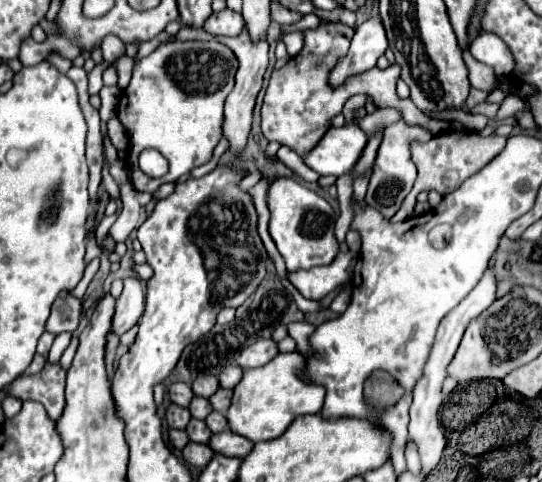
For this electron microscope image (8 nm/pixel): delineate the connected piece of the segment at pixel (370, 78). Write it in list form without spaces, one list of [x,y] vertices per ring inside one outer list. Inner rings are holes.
[[[322,19],[316,29],[304,31],[304,47],[292,59],[292,63],[286,63],[282,69],[272,71],[272,77],[266,87],[266,95],[264,95],[264,105],[262,105],[262,133],[268,141],[278,141],[280,145],[292,147],[298,155],[304,155],[306,151],[310,151],[310,147],[314,147],[314,143],[318,143],[318,139],[322,139],[322,135],[332,125],[332,117],[338,115],[344,103],[356,93],[366,93],[378,107],[400,109],[402,119],[406,123],[430,127],[434,135],[450,129],[448,121],[430,119],[412,101],[398,99],[396,95],[396,81],[400,77],[398,65],[390,65],[388,69],[372,67],[370,71],[348,77],[342,85],[332,87],[328,83],[328,77],[332,69],[336,67],[338,59],[342,59],[348,53],[352,35],[354,31],[350,27]]]

